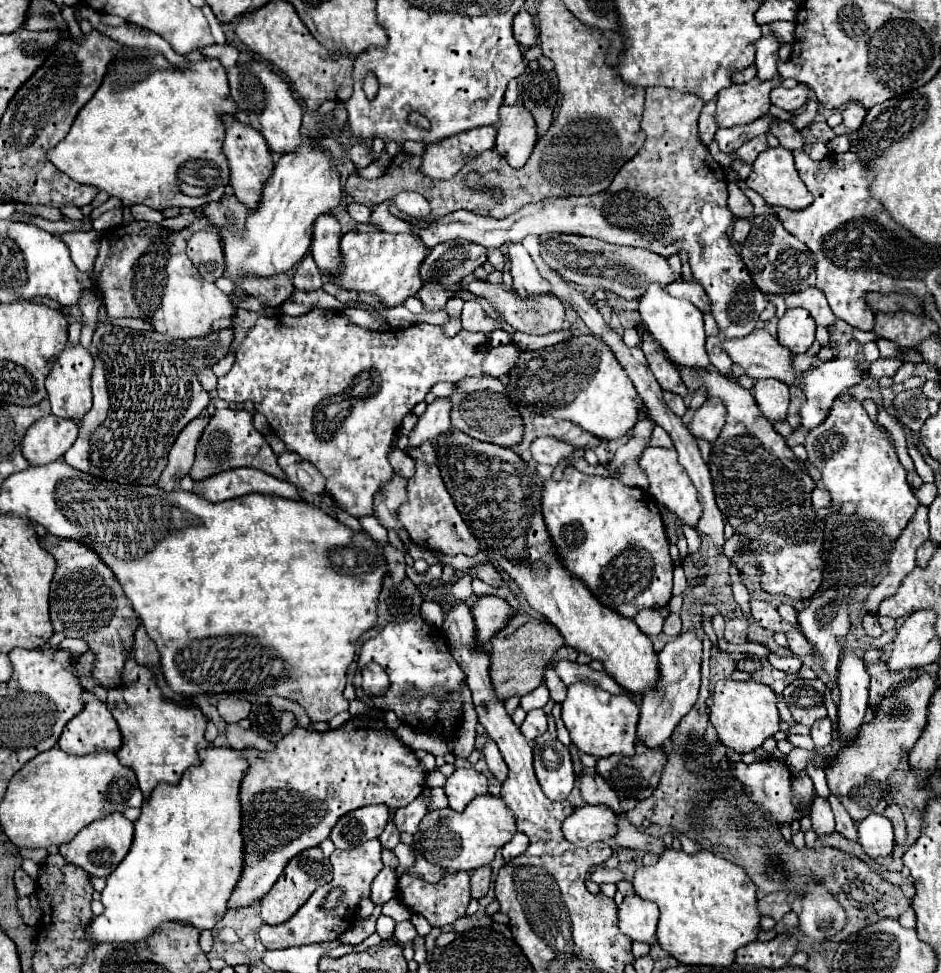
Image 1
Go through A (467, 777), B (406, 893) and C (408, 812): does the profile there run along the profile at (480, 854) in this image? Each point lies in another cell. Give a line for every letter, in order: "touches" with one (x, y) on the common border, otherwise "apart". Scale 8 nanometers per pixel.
A: touches (467, 805)
B: touches (456, 871)
C: touches (420, 822)

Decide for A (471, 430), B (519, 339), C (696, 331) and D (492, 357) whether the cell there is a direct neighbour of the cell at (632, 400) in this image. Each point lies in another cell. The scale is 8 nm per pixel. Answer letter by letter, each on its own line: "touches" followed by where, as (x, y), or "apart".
A: touches (508, 398)
B: touches (549, 345)
C: apart
D: touches (515, 362)

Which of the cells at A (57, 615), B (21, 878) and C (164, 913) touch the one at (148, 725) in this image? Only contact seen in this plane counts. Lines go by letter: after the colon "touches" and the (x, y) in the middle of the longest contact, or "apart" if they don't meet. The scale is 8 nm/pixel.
A: touches (121, 675)
B: apart
C: touches (181, 775)

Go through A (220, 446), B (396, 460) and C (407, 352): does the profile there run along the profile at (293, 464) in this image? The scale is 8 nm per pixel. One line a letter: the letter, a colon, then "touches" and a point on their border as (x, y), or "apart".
A: touches (280, 467)
B: apart
C: touches (312, 465)

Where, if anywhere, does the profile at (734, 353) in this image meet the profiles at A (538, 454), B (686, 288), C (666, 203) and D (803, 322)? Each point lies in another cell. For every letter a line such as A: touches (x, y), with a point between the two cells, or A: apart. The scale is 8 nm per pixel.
A: apart
B: apart
C: touches (736, 336)
D: touches (784, 346)

